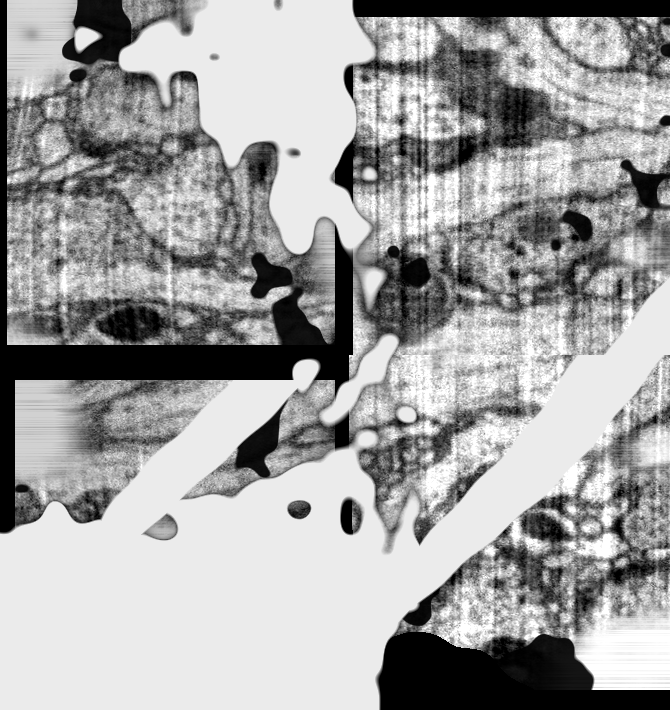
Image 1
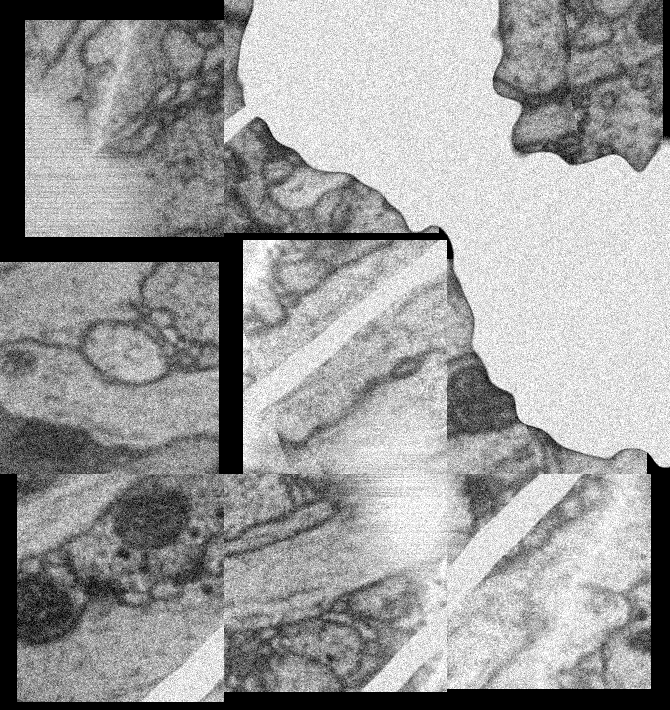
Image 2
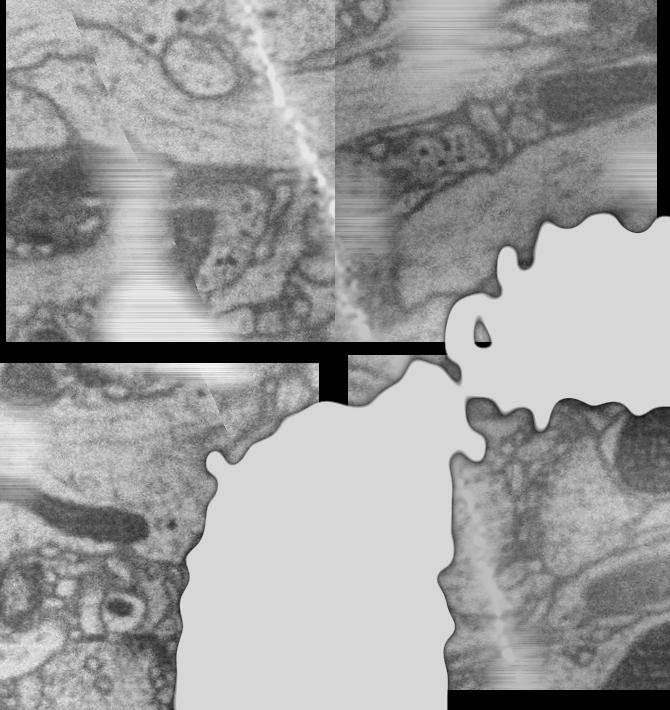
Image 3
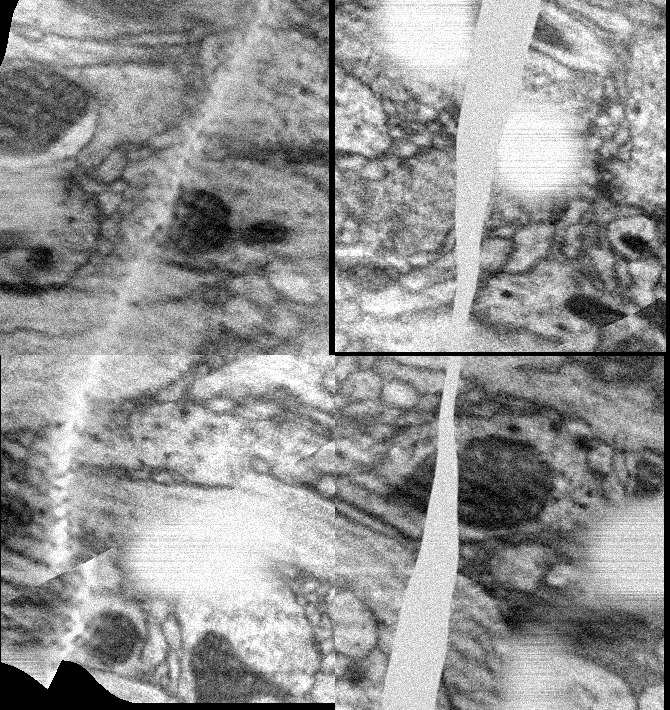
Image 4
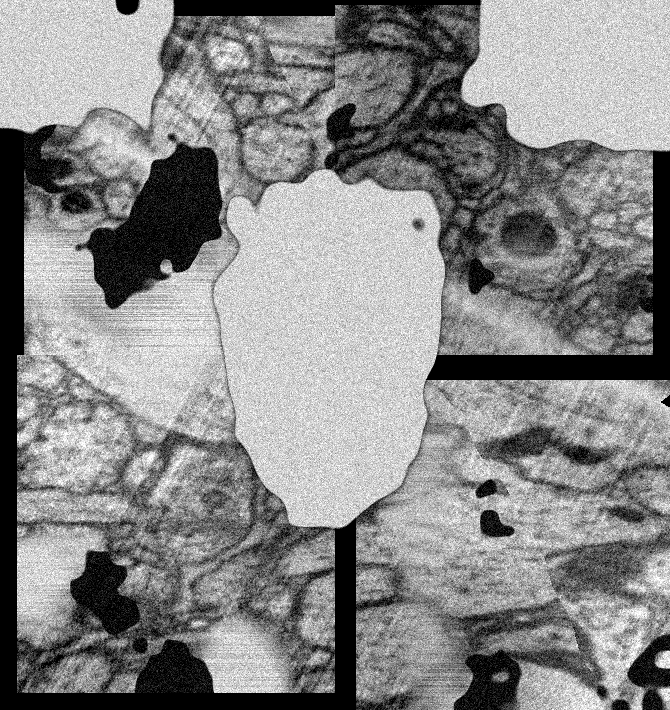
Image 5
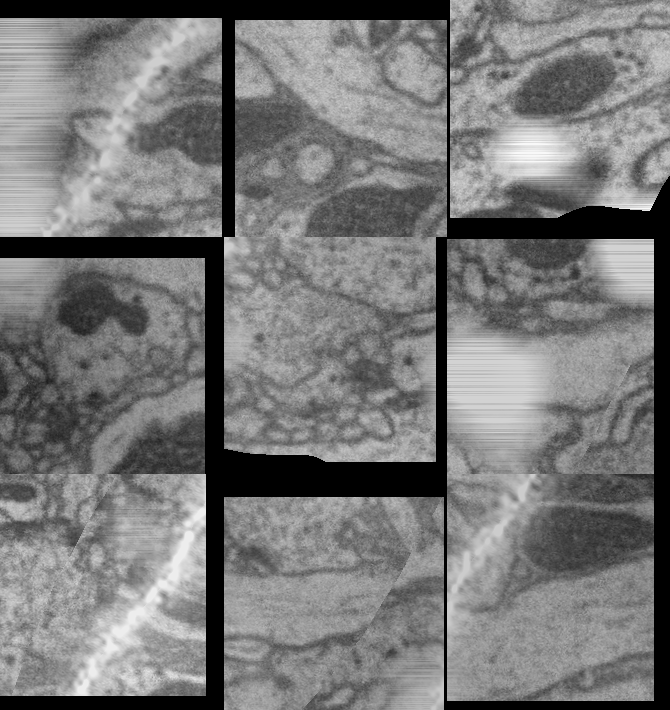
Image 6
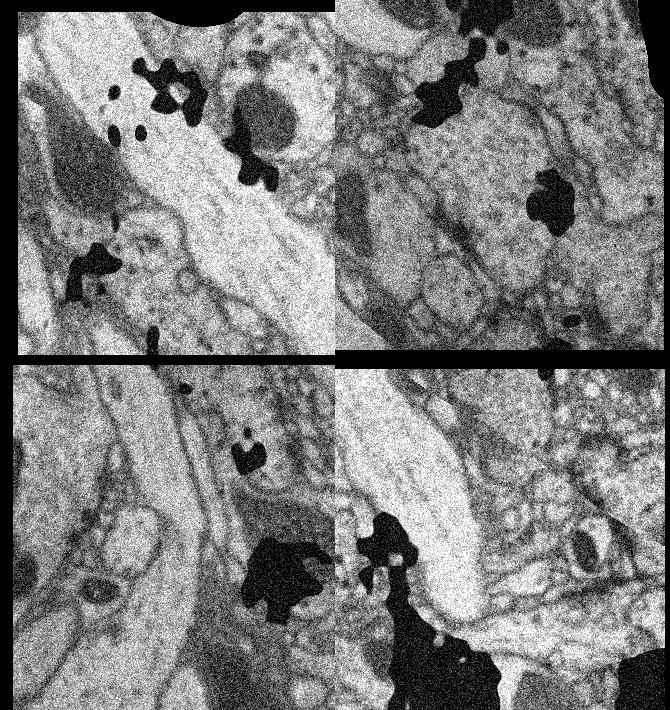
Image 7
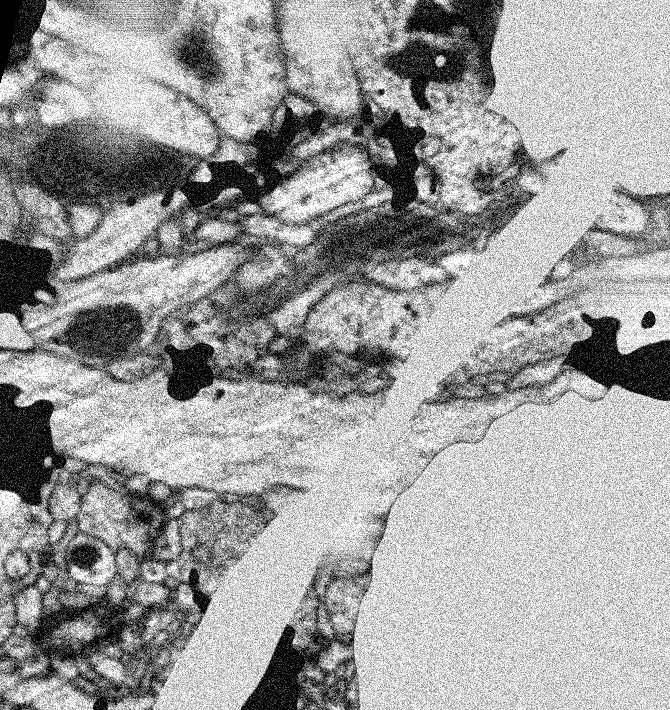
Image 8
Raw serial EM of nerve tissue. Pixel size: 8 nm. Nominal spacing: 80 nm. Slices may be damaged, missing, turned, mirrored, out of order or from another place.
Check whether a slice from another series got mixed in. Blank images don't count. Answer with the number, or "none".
5

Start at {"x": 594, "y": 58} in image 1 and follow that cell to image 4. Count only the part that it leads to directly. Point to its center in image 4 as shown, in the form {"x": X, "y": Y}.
{"x": 351, "y": 630}

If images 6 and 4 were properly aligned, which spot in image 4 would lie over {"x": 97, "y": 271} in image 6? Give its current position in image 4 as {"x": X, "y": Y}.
{"x": 14, "y": 309}

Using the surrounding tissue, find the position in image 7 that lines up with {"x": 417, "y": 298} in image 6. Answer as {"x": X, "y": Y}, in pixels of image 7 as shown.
{"x": 532, "y": 133}

